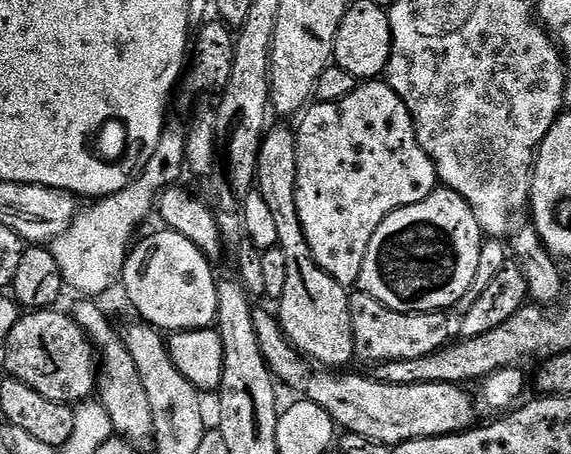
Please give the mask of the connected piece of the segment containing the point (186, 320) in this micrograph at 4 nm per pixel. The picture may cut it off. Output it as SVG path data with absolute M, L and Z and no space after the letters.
M159 229L156 235L141 239L132 246L127 256L121 280L121 288L123 287L128 301L135 306L135 311L139 314L136 316L142 322L163 333L201 331L210 328L215 323L217 293L219 292L217 275L211 272L212 260L203 255L201 249L197 249L193 241L181 237L181 233L170 229Z

